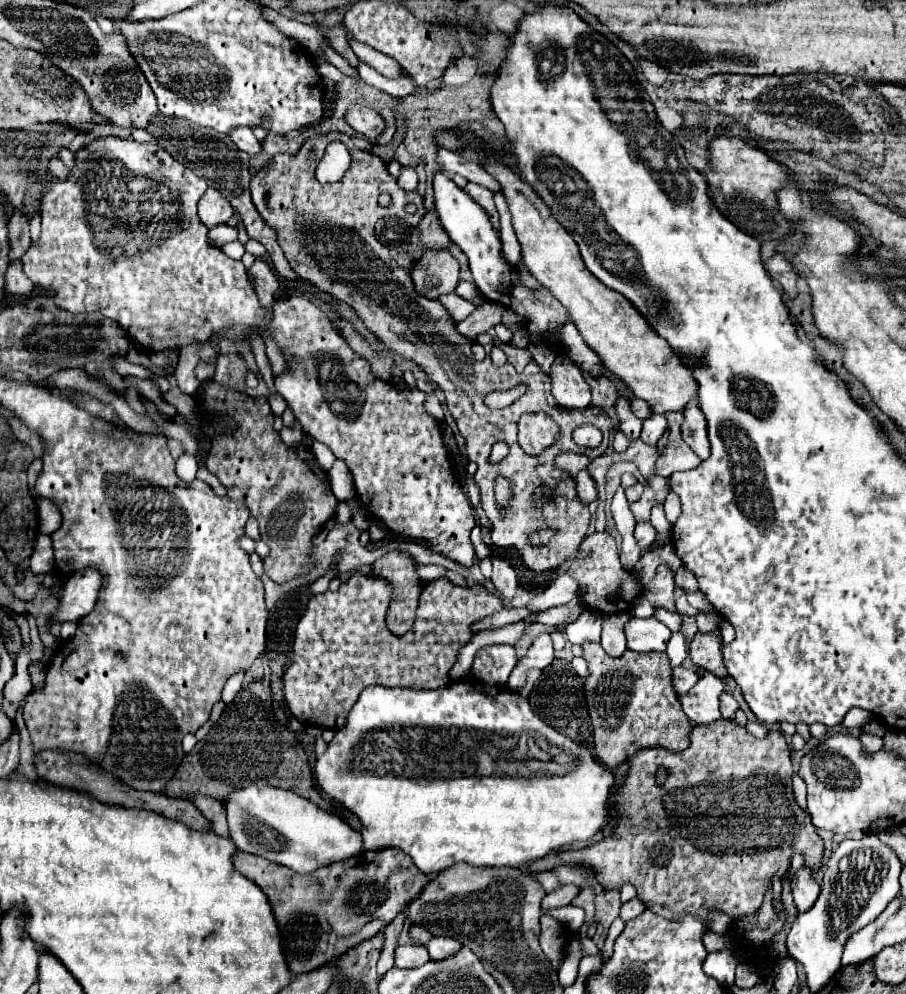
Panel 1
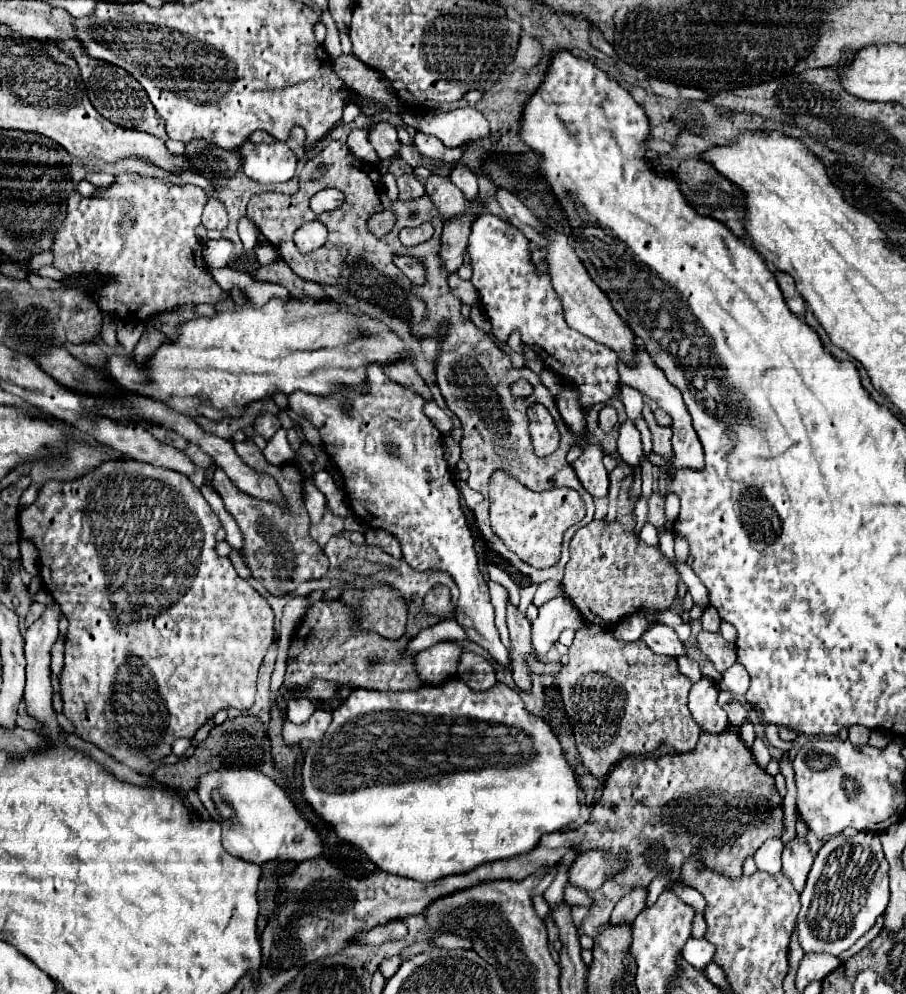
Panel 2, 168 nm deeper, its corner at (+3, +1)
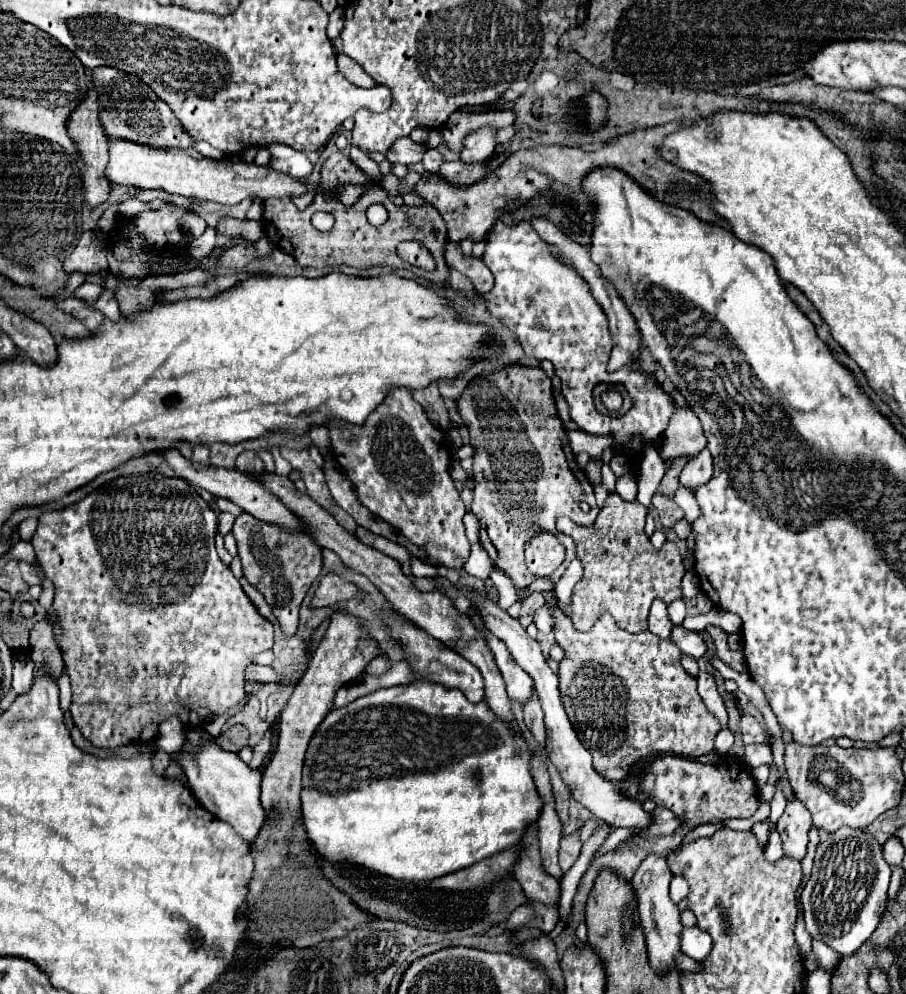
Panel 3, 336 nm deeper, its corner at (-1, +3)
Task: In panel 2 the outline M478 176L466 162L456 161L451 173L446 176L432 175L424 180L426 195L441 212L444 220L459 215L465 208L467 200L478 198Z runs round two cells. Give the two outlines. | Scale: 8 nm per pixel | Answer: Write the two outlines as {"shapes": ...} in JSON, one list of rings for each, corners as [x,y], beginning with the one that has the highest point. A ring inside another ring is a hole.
{"shapes":[[[[456,161],[452,164],[451,173],[448,178],[463,192],[466,199],[478,198],[478,176],[466,162]]],[[[433,171],[432,175],[424,180],[426,195],[431,198],[433,204],[441,212],[444,220],[459,215],[465,208],[467,200],[463,192],[450,181],[445,174],[438,175]]]]}

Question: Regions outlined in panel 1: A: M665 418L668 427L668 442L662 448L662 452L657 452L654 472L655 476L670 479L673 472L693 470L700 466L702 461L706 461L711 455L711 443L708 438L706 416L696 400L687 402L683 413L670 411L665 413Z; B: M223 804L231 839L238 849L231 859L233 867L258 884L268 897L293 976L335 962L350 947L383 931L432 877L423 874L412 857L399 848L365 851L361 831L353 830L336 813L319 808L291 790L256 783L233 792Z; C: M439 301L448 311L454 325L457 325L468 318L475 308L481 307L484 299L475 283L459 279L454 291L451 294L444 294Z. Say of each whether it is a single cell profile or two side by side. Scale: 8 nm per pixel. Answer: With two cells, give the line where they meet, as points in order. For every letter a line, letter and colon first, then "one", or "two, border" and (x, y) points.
A: two, border (683, 413), (684, 421), (681, 424), (682, 437), (703, 460)
B: two, border (238, 850), (261, 855), (298, 873), (309, 873), (335, 861), (357, 856), (364, 851)
C: two, border (453, 292), (468, 300), (475, 307)

